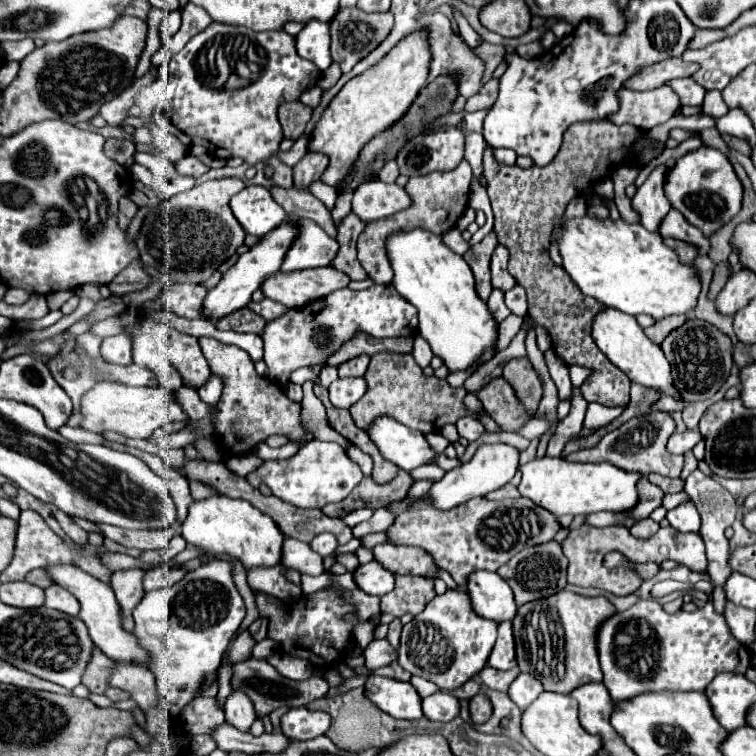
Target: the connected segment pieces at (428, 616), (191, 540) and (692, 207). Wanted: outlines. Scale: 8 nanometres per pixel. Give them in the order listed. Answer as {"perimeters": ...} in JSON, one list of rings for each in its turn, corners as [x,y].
{"perimeters":[[[[447,590],[443,596],[435,596],[427,608],[417,614],[409,624],[403,626],[401,646],[399,646],[399,664],[413,676],[421,676],[429,682],[435,682],[441,690],[457,690],[475,674],[487,666],[487,658],[497,638],[497,622],[483,620],[469,602],[469,594],[463,590]]],[[[209,496],[203,500],[193,500],[189,514],[181,524],[181,536],[187,540],[187,544],[197,544],[209,554],[235,556],[243,562],[245,568],[275,566],[281,562],[281,530],[267,514],[255,510],[247,500],[241,498]]],[[[701,146],[699,150],[681,156],[667,172],[663,188],[673,208],[679,210],[705,236],[711,236],[717,228],[727,224],[741,210],[743,186],[729,160],[715,148]]]]}

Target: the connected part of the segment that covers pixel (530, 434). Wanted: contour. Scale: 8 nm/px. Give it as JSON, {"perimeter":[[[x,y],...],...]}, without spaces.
{"perimeter":[[[539,418],[531,419],[524,427],[522,427],[517,433],[529,440],[536,438],[544,434],[549,428],[550,423]]]}

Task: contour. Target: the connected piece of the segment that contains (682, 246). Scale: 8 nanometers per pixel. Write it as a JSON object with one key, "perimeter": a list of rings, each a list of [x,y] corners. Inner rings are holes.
{"perimeter":[[[667,238],[667,240],[663,240],[663,242],[665,242],[671,250],[677,252],[681,264],[693,264],[693,260],[697,258],[697,250],[695,250],[695,246],[691,246],[691,244],[685,244],[685,242],[679,242],[679,240],[673,240],[673,238]]]}

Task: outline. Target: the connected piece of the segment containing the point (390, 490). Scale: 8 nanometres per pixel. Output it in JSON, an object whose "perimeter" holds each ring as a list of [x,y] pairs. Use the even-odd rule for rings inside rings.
{"perimeter":[[[399,470],[399,474],[387,484],[375,484],[373,480],[361,480],[359,486],[353,488],[351,496],[341,500],[339,504],[327,504],[323,508],[323,512],[331,518],[337,518],[337,516],[343,518],[355,508],[375,508],[377,510],[385,504],[391,504],[391,502],[407,496],[413,482],[415,482],[413,476],[403,470]],[[357,490],[359,490],[359,494],[357,494]]]}

